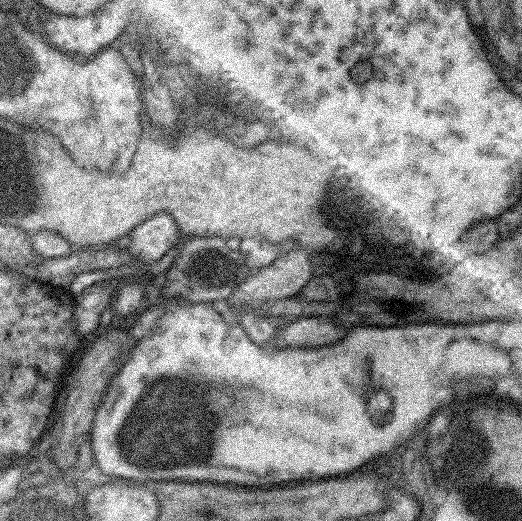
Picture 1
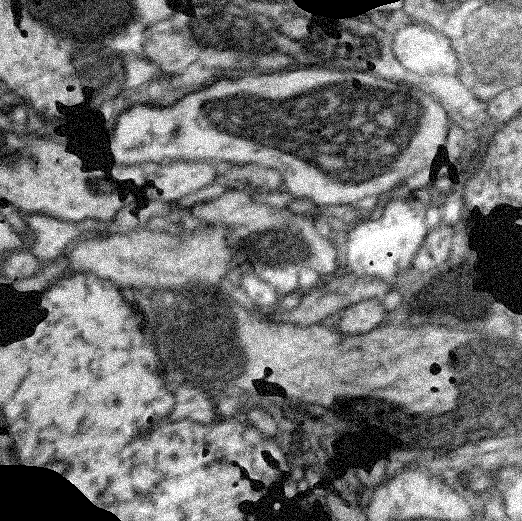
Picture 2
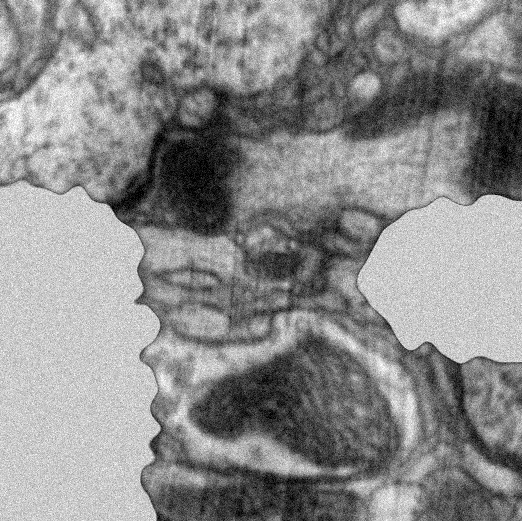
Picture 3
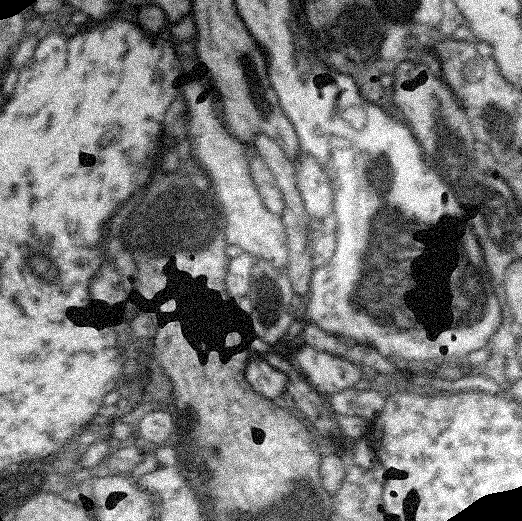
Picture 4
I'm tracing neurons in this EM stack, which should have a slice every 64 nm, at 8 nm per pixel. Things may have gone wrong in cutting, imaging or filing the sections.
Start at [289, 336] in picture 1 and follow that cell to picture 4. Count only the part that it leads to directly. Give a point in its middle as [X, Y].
[317, 193]

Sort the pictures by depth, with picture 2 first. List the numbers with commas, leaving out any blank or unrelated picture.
2, 3, 4, 1

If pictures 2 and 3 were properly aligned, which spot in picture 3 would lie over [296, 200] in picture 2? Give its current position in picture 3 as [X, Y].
[278, 307]

